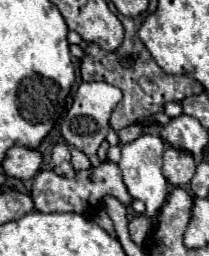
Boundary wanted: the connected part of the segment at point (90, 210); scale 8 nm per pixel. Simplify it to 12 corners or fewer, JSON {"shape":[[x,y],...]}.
{"shape":[[102,162],[74,178],[40,170],[32,180],[38,212],[92,218],[106,196],[132,196],[118,164]]}

